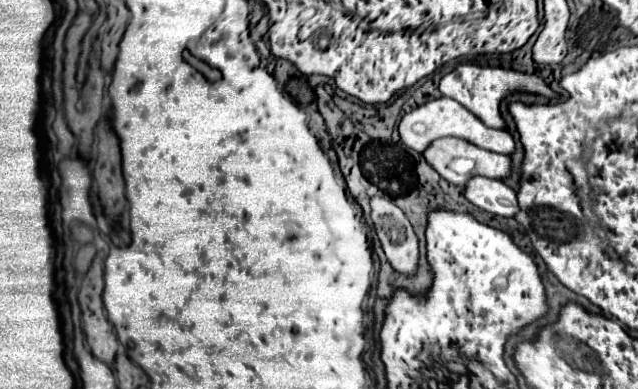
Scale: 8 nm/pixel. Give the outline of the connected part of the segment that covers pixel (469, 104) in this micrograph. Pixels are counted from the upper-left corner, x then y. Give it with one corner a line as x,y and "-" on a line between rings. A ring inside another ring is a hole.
469,63
459,65
451,73
447,73
441,79
439,89
445,97
459,101
465,109
469,109
473,115
477,115
485,125
495,127
495,129
505,129
505,121
499,115
499,101
507,93
511,93
513,89
521,89
521,91
529,91
529,93
541,93
545,97
555,97
555,93
537,75
525,75
525,73
517,73
517,71
503,69
503,67
477,67
477,65
469,65

